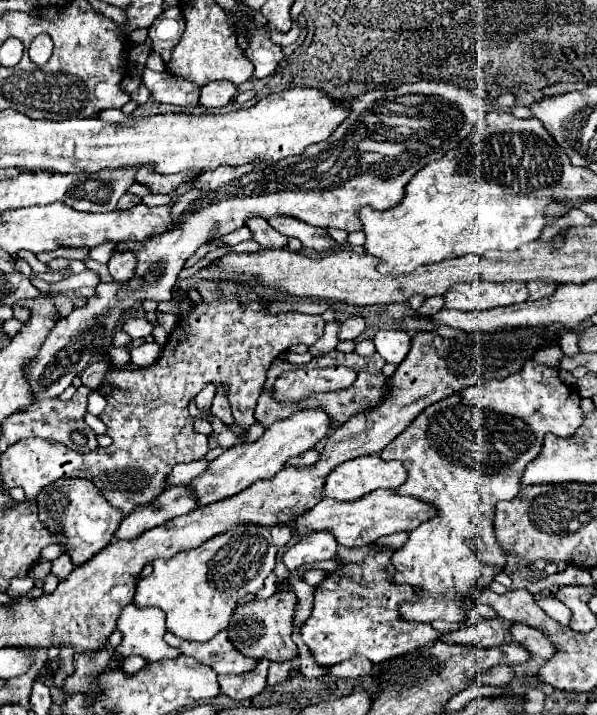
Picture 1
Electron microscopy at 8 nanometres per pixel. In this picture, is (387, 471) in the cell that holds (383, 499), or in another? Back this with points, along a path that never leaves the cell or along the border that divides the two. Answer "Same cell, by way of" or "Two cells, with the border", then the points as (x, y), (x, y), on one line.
Two cells, with the border (323, 497), (333, 498), (340, 502), (351, 502), (359, 500), (362, 496), (374, 490), (396, 489)

